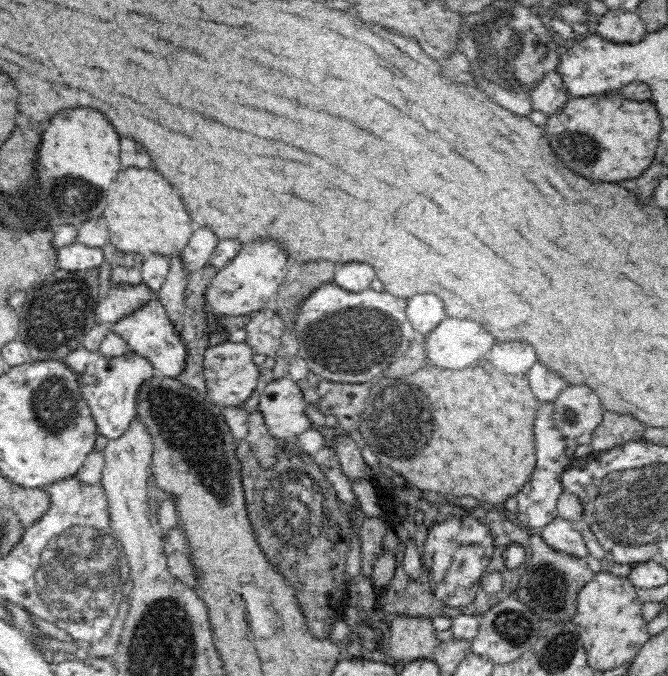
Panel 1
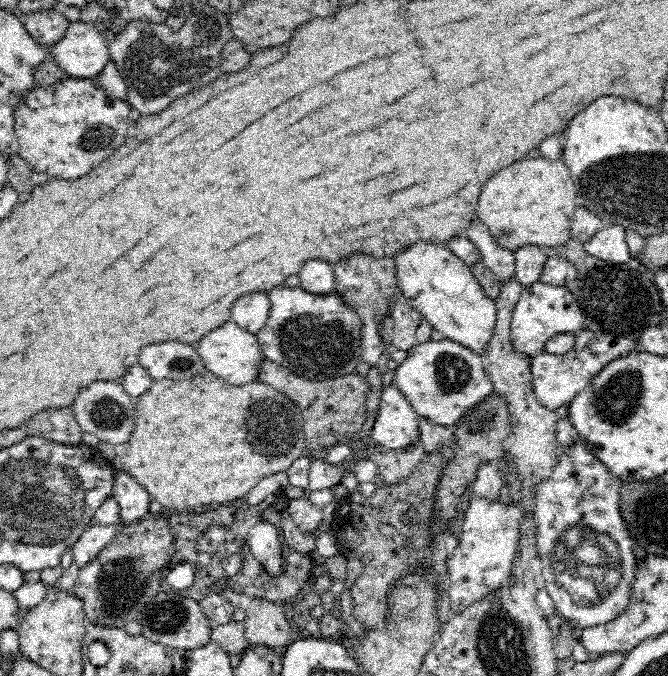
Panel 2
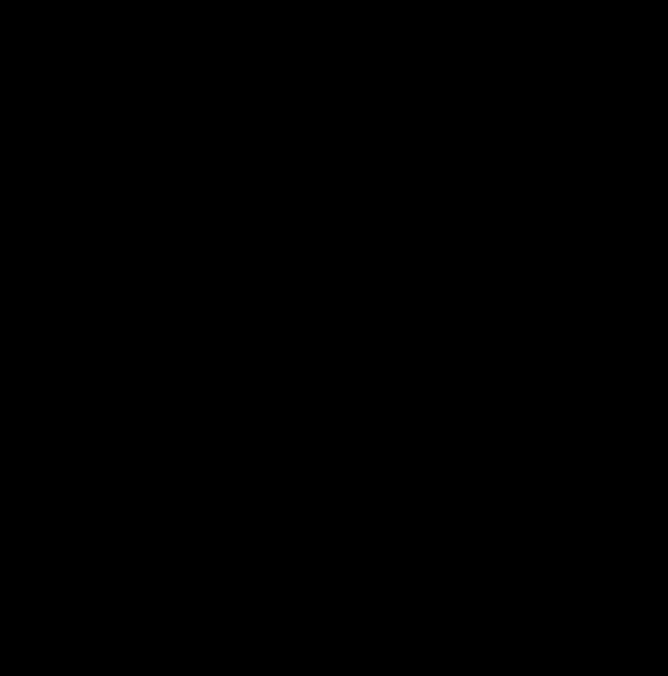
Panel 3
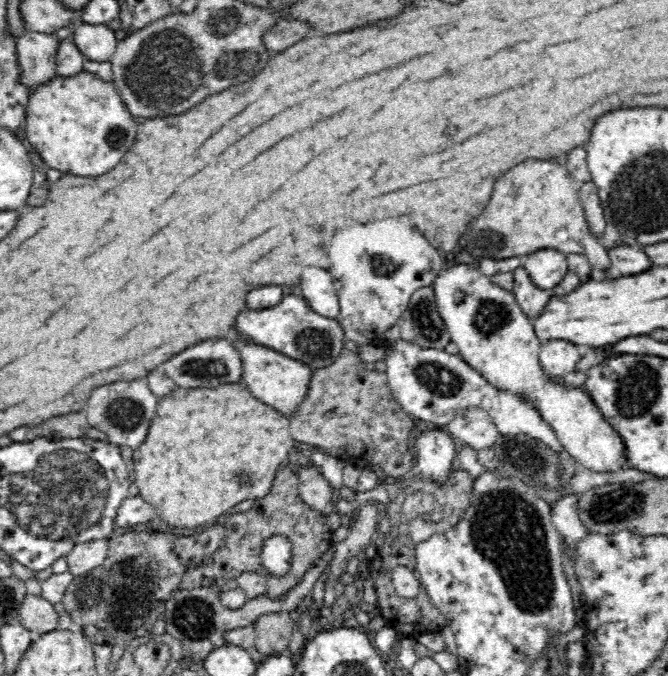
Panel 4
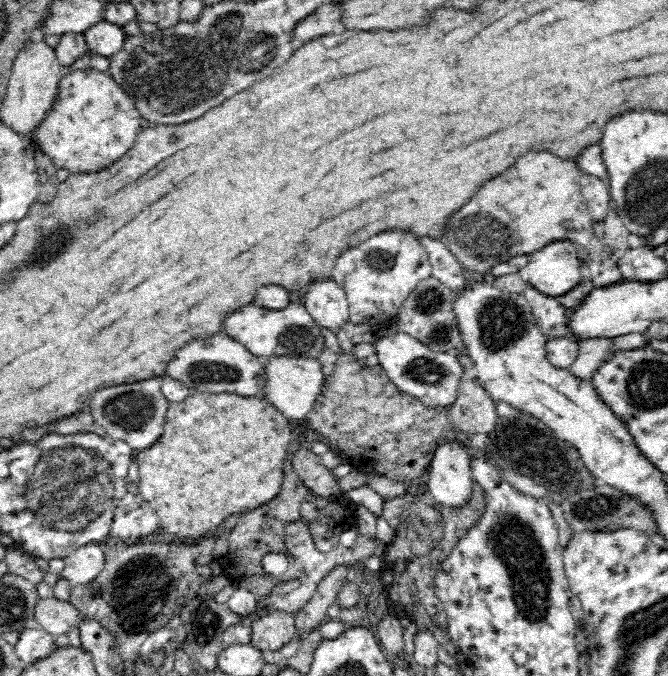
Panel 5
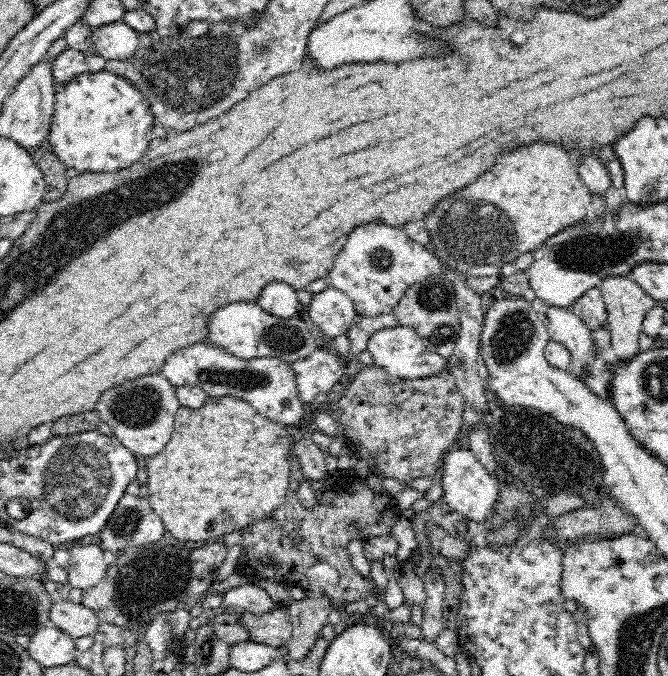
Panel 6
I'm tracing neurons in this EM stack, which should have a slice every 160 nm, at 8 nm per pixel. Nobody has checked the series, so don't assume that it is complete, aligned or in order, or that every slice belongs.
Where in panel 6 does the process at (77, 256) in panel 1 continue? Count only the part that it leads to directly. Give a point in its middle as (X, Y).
(661, 280)

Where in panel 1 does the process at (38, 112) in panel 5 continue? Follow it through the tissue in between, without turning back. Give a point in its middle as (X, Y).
(621, 27)

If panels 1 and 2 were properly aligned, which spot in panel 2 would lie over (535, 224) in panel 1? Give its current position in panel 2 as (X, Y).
(130, 222)

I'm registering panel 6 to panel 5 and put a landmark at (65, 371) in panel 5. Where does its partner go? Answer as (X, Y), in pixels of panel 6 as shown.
(65, 371)

